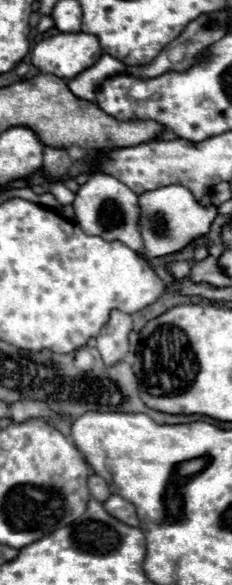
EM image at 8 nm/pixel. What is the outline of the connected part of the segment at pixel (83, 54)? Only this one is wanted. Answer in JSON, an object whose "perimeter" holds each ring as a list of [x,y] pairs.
{"perimeter":[[[86,32],[56,34],[40,40],[32,50],[32,64],[40,72],[48,72],[70,80],[94,66],[102,56],[102,48],[96,36]]]}

